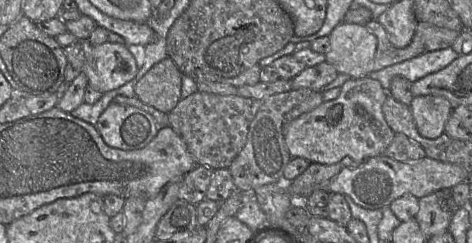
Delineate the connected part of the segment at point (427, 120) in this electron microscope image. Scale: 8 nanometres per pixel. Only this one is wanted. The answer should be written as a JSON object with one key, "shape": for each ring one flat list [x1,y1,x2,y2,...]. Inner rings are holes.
{"shape":[[430,95,413,97,410,104,418,133,428,139,435,139,444,134,453,108,445,98]]}

